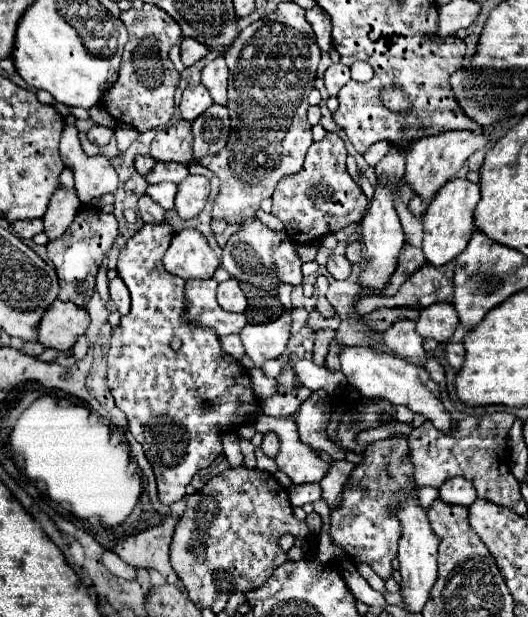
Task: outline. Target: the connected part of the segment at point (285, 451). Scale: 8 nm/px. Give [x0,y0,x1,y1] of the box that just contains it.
[256,415,328,483]

